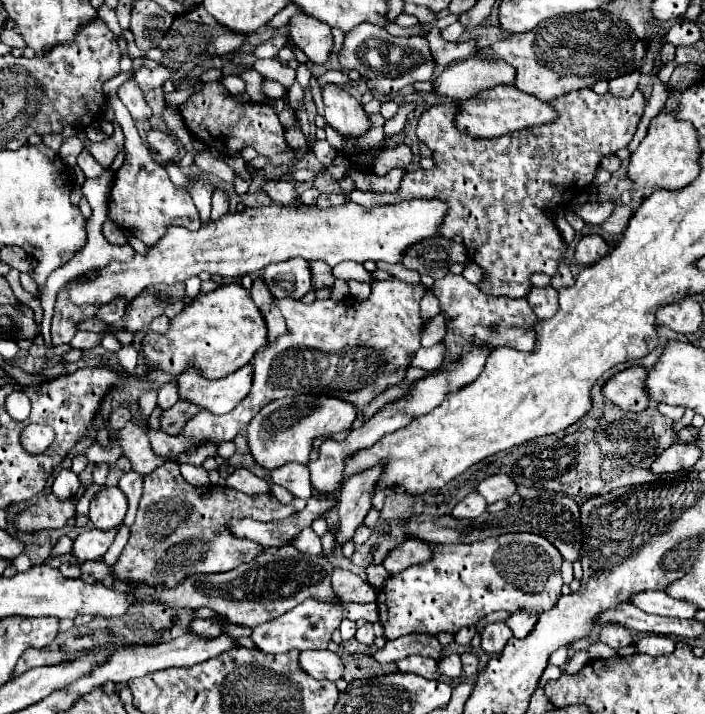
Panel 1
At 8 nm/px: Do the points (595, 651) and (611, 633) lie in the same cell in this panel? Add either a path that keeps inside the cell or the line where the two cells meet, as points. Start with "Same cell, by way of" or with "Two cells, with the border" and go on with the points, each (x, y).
Two cells, with the border (599, 640), (609, 645), (609, 647), (612, 647), (613, 649), (617, 650)

